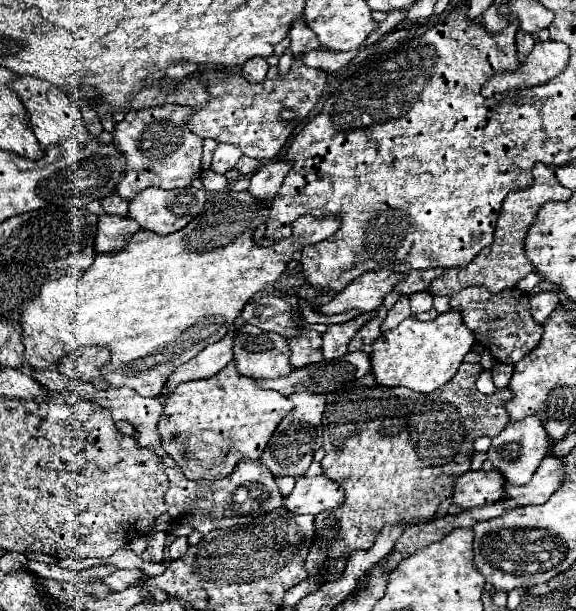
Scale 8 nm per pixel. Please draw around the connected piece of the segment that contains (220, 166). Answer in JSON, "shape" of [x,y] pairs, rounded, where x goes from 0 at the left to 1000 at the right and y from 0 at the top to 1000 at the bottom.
{"shape":[[[380,236],[370,249],[370,268],[366,268],[366,278],[377,282],[377,285],[391,285],[394,278],[408,275],[411,262],[418,259],[418,245],[408,242],[408,239],[398,239],[398,236]]]}

